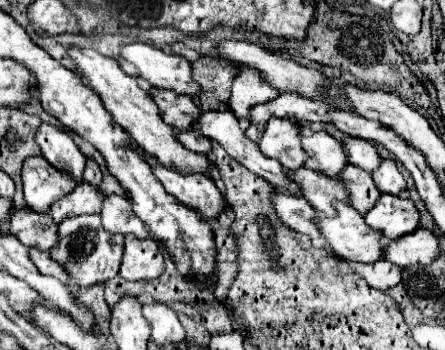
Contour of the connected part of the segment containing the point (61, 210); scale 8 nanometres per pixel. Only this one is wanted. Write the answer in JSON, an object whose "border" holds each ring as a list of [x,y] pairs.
{"border":[[[82,182],[74,188],[74,192],[60,198],[56,204],[52,204],[48,214],[54,218],[56,224],[60,224],[64,218],[70,218],[70,216],[100,212],[102,202],[104,202],[102,190],[98,186],[90,186]]]}

